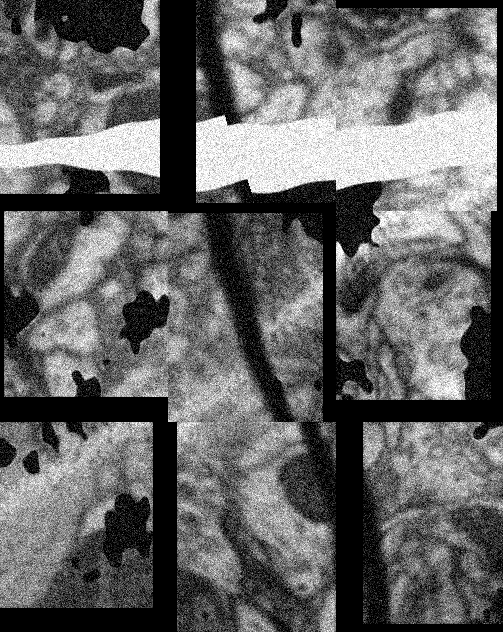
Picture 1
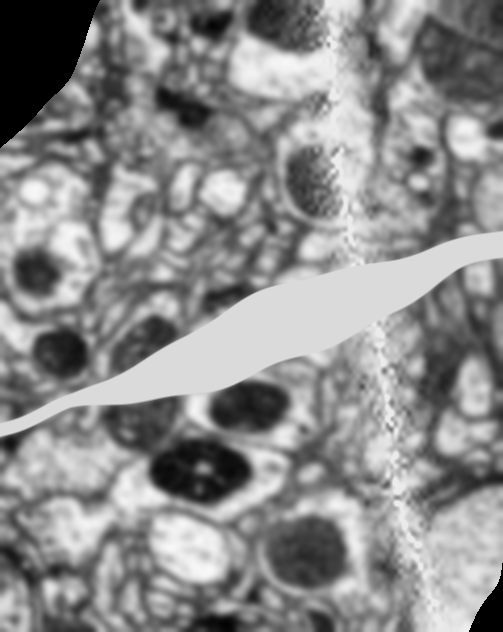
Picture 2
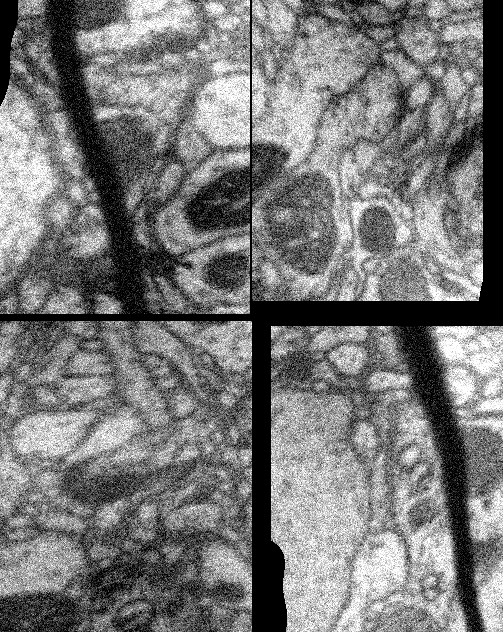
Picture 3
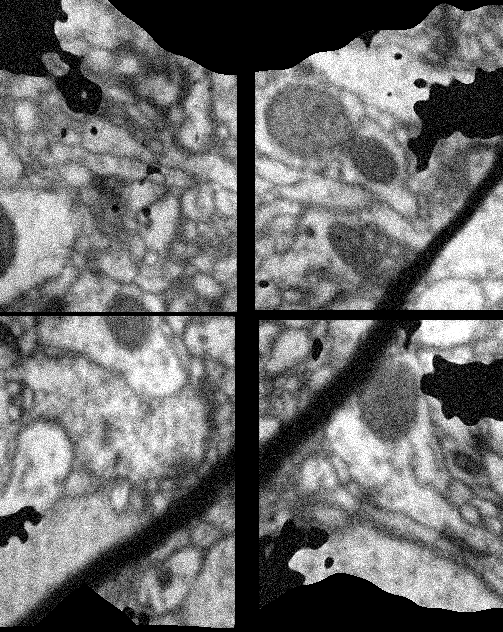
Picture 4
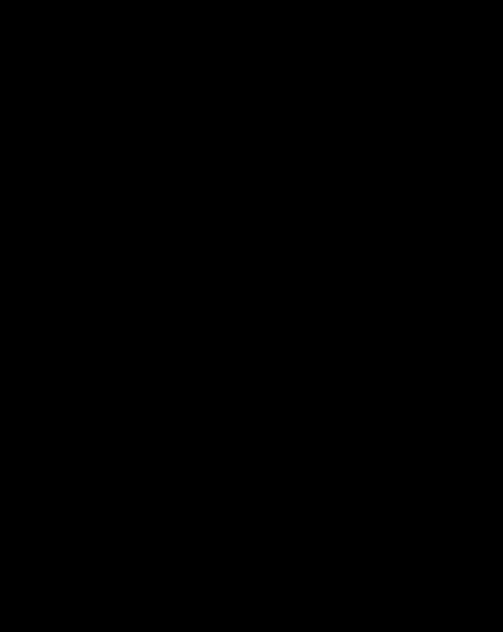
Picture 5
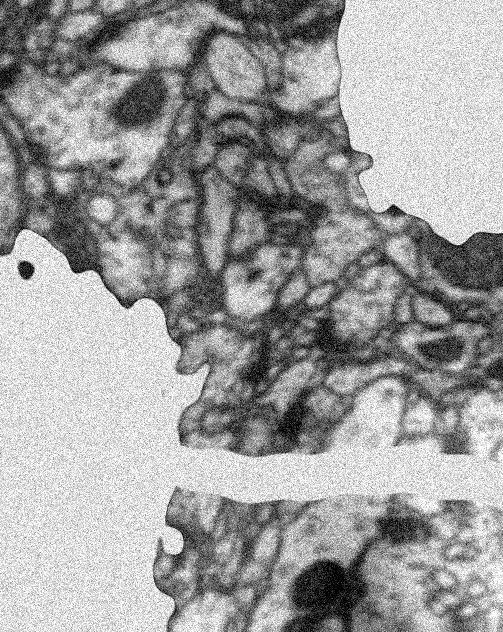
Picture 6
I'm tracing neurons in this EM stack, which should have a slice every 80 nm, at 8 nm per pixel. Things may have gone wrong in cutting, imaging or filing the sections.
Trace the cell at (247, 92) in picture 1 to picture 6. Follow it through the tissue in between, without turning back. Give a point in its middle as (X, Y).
(235, 69)

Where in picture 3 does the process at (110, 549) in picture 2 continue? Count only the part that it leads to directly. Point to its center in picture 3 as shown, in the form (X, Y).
(282, 21)

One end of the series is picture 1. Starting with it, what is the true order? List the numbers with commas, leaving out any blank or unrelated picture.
1, 2, 3, 4, 6

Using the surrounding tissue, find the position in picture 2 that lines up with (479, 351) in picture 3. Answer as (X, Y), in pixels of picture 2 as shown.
(258, 281)

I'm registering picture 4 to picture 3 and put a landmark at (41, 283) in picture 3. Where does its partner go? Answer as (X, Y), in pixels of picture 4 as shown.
(222, 511)

